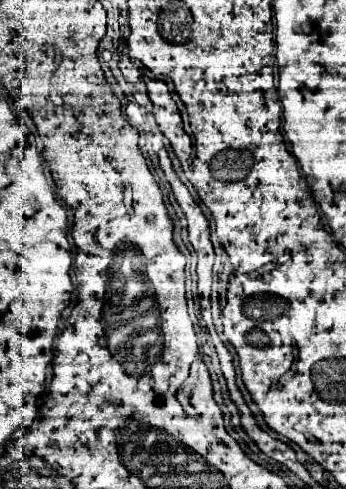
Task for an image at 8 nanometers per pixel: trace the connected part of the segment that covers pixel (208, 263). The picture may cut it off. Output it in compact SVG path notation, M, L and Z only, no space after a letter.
M165 149L159 151L159 163L161 163L161 169L165 171L165 175L167 175L169 183L171 183L171 189L173 189L173 195L175 195L179 207L183 209L183 213L187 217L189 243L193 245L193 249L198 256L197 275L212 275L215 253L213 253L213 245L211 245L211 239L209 239L207 219L205 219L201 207L189 195L187 187L179 181L177 173L173 171L171 159L169 159L169 155L167 155Z

